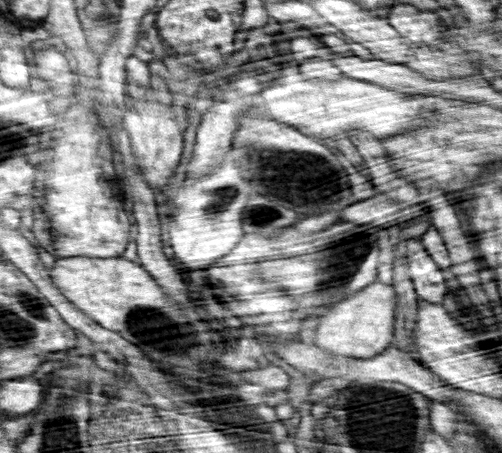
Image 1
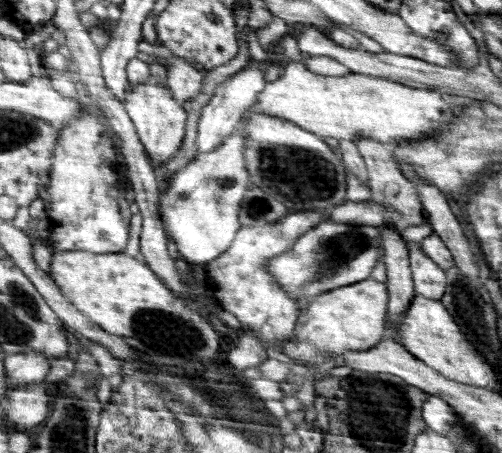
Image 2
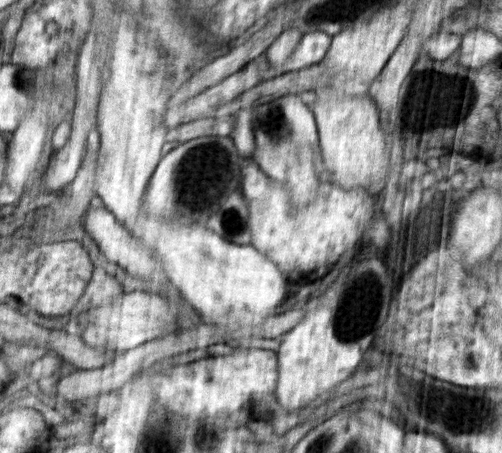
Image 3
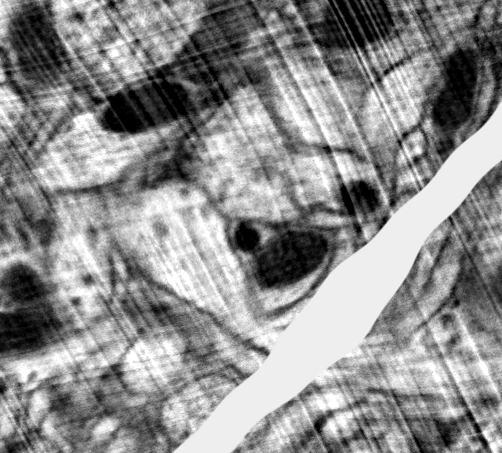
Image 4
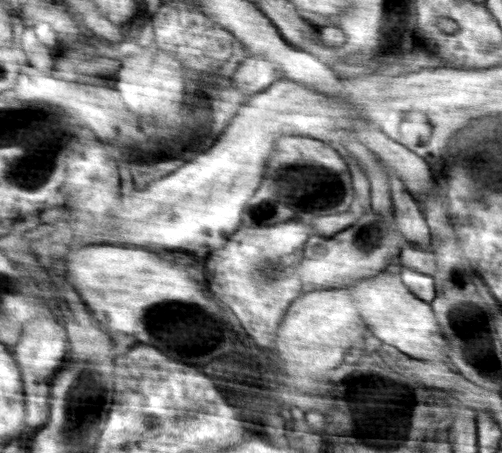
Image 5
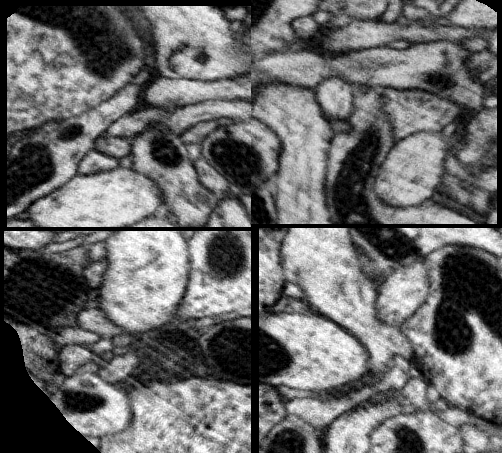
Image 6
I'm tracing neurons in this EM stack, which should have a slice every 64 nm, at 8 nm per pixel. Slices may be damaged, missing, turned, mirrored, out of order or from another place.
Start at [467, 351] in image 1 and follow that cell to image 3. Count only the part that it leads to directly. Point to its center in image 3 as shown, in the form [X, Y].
[353, 59]

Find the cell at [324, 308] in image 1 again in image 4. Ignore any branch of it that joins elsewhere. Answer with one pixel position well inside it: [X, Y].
[343, 180]

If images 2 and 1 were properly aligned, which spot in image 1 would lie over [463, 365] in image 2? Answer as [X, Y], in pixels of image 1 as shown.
[469, 372]

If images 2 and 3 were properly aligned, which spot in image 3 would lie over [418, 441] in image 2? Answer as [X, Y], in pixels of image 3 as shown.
[465, 65]

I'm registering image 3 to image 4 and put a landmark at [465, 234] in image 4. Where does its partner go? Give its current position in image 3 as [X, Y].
[250, 44]

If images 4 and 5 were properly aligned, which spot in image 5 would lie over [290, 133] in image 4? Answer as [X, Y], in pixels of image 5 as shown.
[299, 302]

